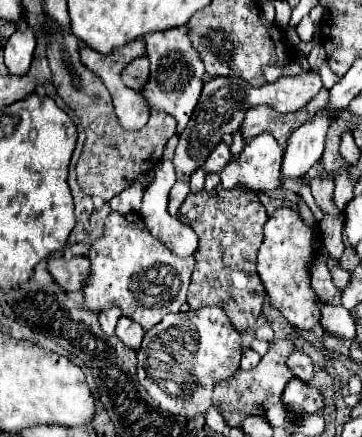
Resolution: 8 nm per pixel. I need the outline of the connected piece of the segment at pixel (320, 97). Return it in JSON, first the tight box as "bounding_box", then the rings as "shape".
{"bounding_box":[241,88,329,148],"shape":[[[323,88],[313,100],[309,100],[309,104],[305,108],[291,112],[291,114],[279,114],[265,104],[255,106],[245,114],[245,120],[241,124],[241,134],[245,140],[249,140],[249,138],[255,138],[257,134],[269,132],[275,136],[275,140],[281,144],[281,148],[285,148],[293,130],[297,130],[301,124],[313,120],[313,116],[317,112],[321,112],[321,108],[325,108],[325,104],[329,104],[327,88]]]}

